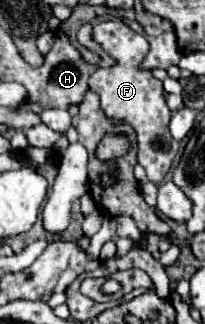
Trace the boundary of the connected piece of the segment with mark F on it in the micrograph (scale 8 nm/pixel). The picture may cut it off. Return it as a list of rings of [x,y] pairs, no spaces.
[[[106,21],[94,27],[94,39],[102,43],[104,51],[108,51],[118,65],[108,69],[96,69],[90,75],[90,89],[96,91],[102,99],[102,109],[110,119],[124,119],[130,123],[138,137],[138,163],[146,169],[148,179],[152,183],[162,183],[166,173],[172,167],[172,159],[178,153],[178,141],[170,135],[168,123],[170,123],[172,112],[166,107],[162,83],[152,77],[150,71],[138,69],[140,61],[148,53],[148,41],[144,35],[132,33],[126,25]]]

